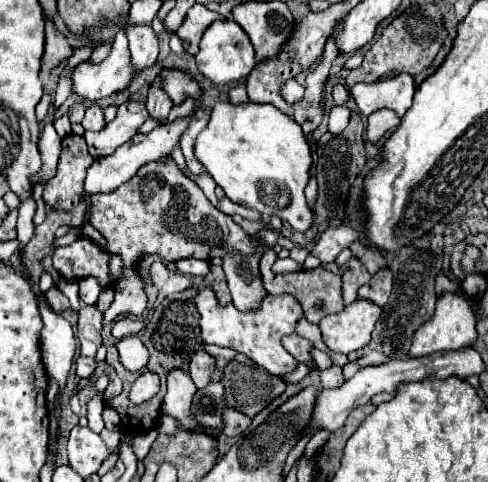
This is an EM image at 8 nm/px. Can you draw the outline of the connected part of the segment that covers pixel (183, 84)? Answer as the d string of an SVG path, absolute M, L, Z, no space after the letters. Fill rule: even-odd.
M162 69L162 77L164 77L164 89L172 97L174 105L182 103L188 95L194 97L196 101L200 101L202 89L190 73L178 71L178 69Z

